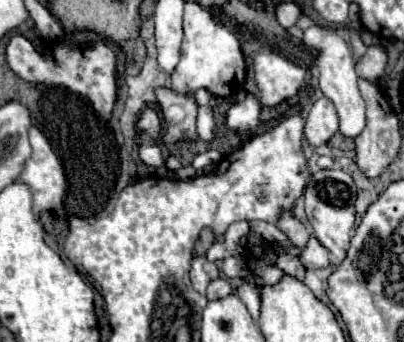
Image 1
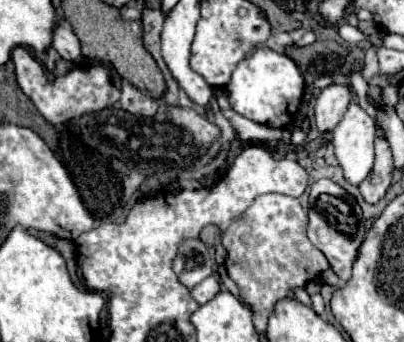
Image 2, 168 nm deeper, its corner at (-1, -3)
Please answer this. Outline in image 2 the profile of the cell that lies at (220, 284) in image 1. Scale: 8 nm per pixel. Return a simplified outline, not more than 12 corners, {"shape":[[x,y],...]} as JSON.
{"shape":[[215,275],[191,291],[199,305],[211,301],[221,291]]}

